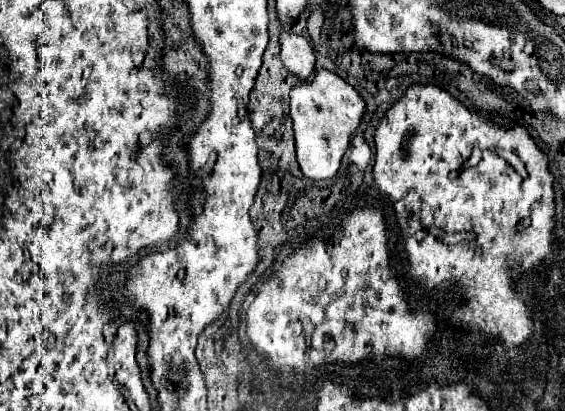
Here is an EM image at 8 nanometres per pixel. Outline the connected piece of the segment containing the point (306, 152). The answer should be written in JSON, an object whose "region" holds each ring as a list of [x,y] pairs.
{"region":[[[320,70],[312,80],[298,82],[290,90],[296,159],[304,176],[312,180],[330,180],[336,176],[364,114],[364,98],[352,84],[330,70]]]}

